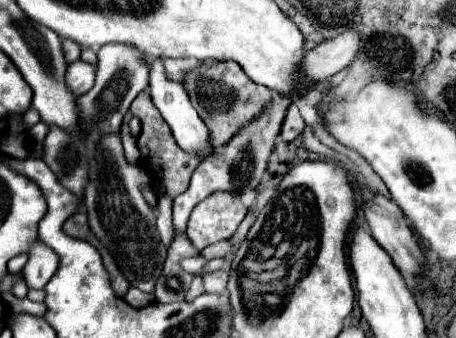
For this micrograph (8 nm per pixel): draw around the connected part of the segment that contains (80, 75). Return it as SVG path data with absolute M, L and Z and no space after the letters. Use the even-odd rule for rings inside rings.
M75 61L67 67L65 83L73 95L83 95L93 87L95 81L95 67L85 61Z

